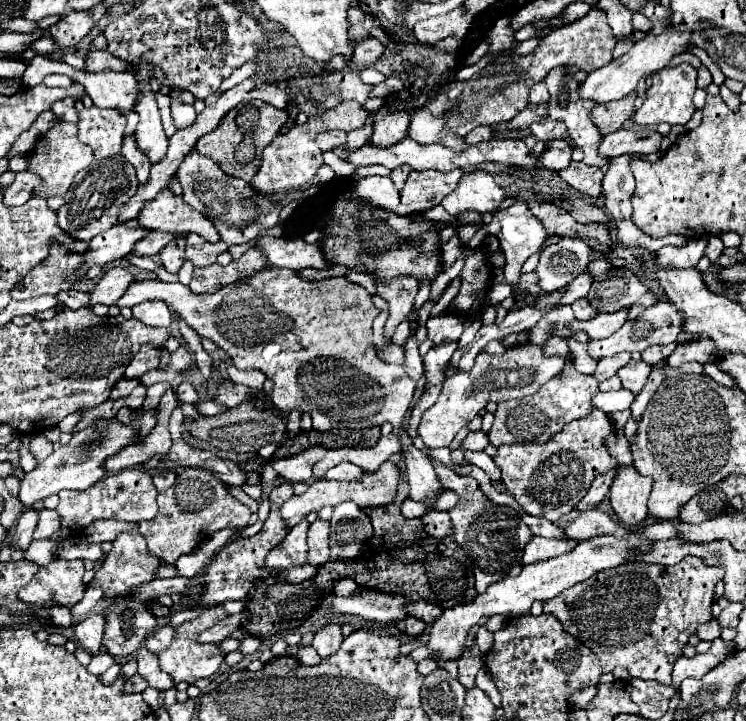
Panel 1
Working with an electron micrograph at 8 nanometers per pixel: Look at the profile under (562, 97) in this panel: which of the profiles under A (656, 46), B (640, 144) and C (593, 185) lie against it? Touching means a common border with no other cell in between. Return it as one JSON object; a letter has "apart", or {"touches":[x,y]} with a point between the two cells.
{"A":{"touches":[584,98]},"B":{"touches":[602,154]},"C":{"touches":[592,166]}}

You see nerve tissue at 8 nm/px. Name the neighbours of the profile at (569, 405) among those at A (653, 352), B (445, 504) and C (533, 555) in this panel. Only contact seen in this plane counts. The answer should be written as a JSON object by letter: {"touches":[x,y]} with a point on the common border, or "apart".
{"A":"apart","B":"apart","C":"apart"}

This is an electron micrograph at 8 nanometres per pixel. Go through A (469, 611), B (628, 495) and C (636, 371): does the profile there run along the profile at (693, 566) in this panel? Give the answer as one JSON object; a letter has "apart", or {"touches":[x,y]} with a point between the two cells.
{"A":{"touches":[584,580]},"B":"apart","C":"apart"}

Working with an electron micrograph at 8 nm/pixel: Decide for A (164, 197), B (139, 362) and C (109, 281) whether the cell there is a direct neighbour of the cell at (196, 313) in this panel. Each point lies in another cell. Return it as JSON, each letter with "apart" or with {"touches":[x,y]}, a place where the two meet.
{"A":"apart","B":"apart","C":{"touches":[124,292]}}

